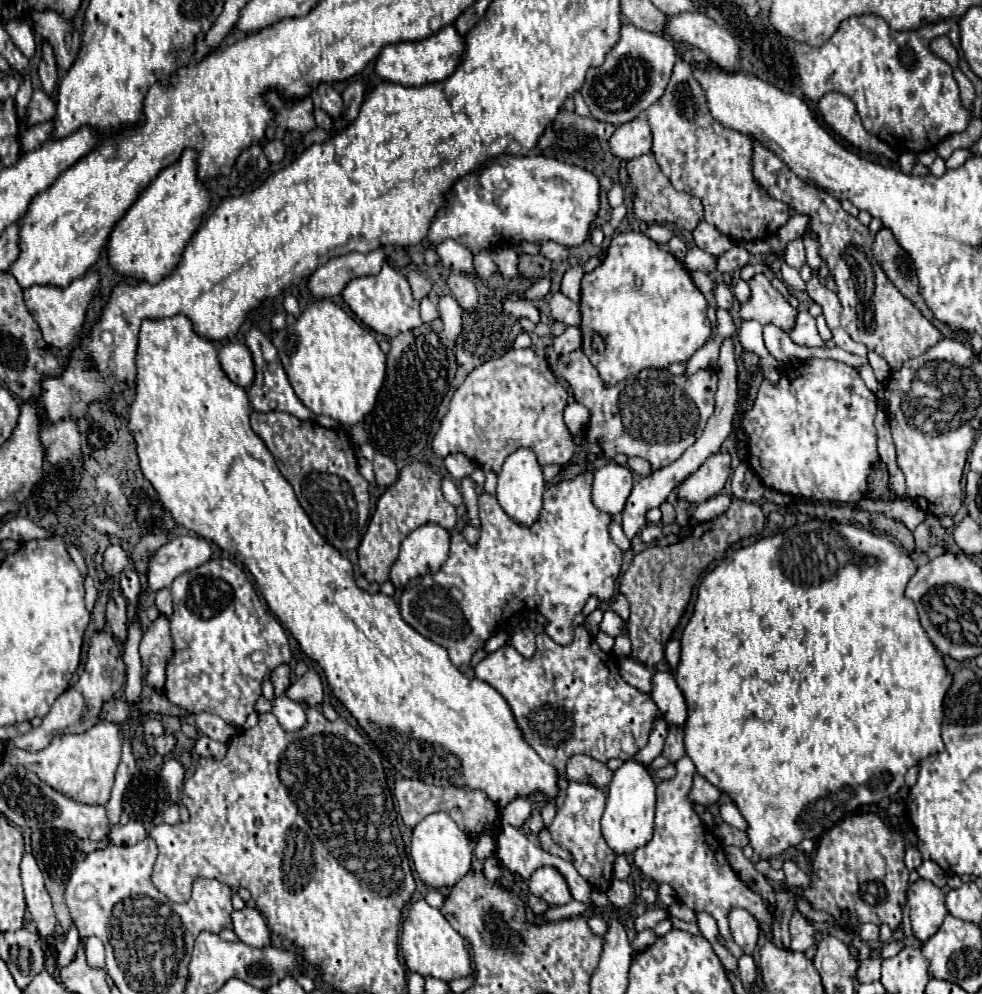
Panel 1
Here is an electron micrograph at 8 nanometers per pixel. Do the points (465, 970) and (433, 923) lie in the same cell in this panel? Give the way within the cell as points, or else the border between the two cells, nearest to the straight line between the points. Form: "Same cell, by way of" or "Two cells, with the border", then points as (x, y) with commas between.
Same cell, by way of (464, 969)

